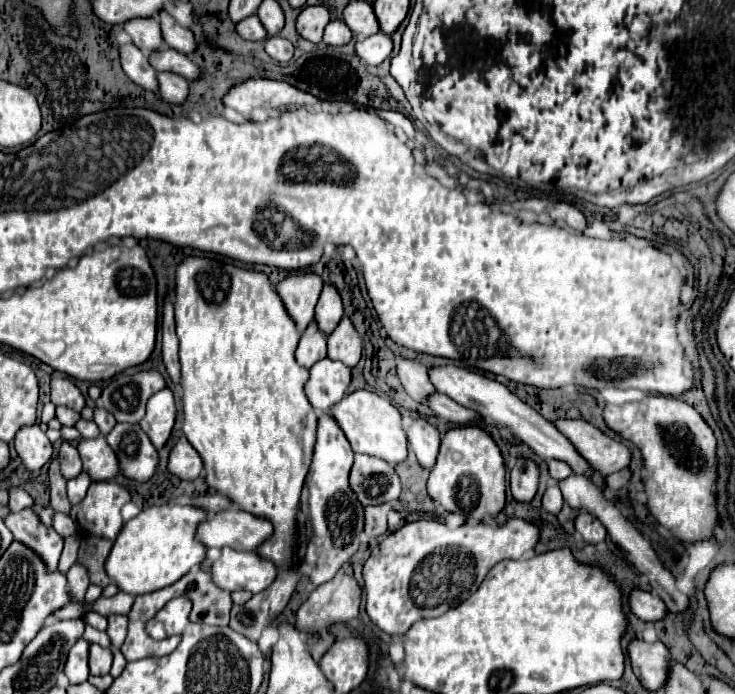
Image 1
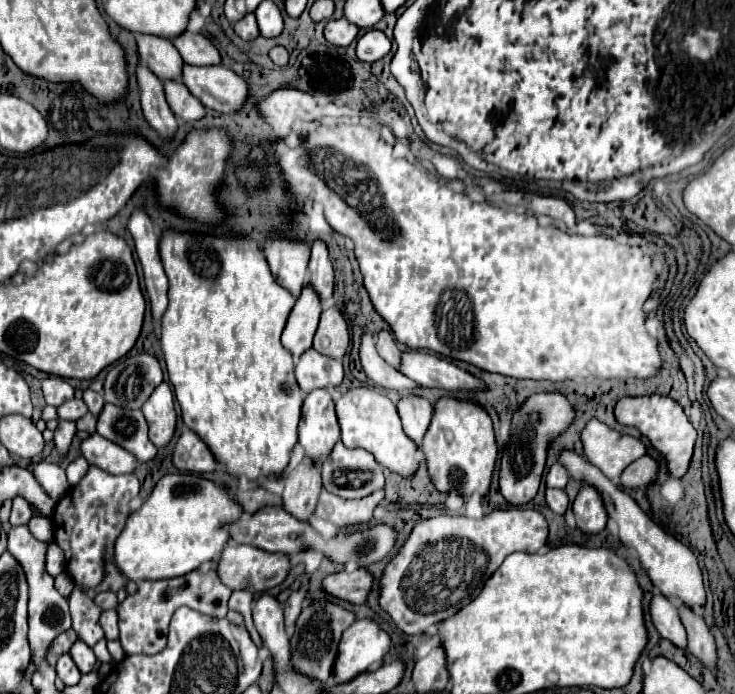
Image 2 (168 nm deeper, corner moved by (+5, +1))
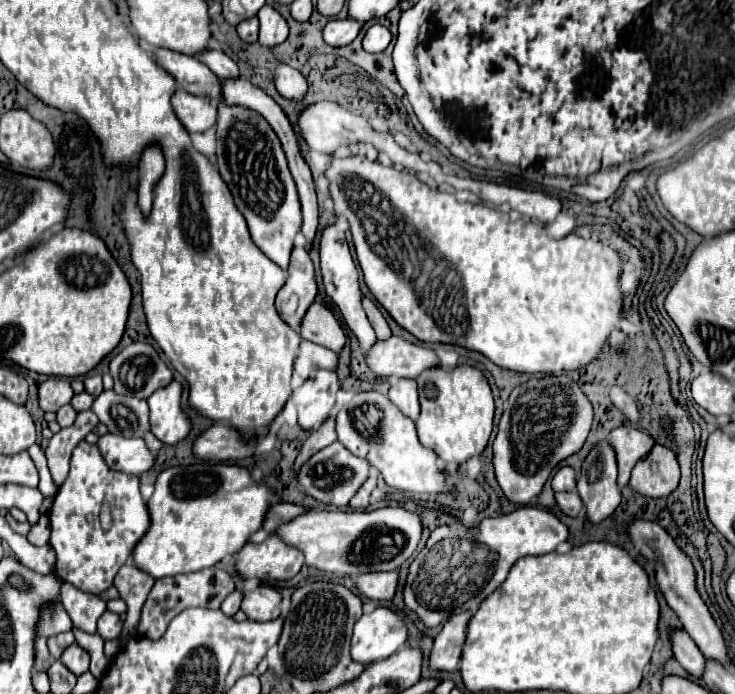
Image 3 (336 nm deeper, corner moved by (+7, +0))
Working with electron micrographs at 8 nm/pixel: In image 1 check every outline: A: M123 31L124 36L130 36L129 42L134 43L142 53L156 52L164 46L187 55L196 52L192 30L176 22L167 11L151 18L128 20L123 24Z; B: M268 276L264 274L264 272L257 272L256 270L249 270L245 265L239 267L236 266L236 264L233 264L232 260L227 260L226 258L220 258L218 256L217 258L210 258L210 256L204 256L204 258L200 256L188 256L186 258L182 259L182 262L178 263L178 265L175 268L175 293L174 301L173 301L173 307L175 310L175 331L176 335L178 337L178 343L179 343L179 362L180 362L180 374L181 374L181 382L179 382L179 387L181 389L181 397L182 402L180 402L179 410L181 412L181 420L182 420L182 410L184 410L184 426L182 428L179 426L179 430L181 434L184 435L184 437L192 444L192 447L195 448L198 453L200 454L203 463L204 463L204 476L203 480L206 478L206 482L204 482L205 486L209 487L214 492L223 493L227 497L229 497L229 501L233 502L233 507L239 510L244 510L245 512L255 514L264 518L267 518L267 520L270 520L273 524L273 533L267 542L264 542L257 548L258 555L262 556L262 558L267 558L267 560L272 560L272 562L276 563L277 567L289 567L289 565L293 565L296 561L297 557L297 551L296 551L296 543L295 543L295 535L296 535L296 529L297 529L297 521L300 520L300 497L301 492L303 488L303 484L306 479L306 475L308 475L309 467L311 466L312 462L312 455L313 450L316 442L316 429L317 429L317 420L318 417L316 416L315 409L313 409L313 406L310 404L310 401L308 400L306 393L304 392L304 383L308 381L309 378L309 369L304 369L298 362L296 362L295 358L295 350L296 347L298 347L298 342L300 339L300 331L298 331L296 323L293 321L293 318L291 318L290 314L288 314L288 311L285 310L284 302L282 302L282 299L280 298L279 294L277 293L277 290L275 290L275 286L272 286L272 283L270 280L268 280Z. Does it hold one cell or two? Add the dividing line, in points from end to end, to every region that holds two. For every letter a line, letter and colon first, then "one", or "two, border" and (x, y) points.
A: two, border (158, 16), (161, 35), (165, 45)
B: one

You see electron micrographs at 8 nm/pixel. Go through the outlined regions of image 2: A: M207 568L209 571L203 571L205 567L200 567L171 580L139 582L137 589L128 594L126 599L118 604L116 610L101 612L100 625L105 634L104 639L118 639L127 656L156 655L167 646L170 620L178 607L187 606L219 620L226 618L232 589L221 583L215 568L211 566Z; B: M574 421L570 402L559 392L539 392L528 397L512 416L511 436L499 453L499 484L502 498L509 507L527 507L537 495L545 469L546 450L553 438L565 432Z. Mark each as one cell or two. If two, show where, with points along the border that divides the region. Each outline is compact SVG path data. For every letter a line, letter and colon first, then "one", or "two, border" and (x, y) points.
A: two, border (116, 610), (117, 624), (118, 638)
B: one

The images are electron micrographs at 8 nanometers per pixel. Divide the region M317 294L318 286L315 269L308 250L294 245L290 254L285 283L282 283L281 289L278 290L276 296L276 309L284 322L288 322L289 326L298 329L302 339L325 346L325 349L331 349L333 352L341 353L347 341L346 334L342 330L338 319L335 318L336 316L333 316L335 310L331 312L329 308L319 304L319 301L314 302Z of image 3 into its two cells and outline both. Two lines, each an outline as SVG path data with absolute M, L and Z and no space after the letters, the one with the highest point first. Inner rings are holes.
M294 245L285 283L276 296L276 309L284 322L298 329L317 294L315 269L308 250Z
M319 301L311 303L305 317L302 318L298 332L302 339L308 342L341 353L347 339L338 319L333 316L334 311L331 312L329 308L319 304Z

